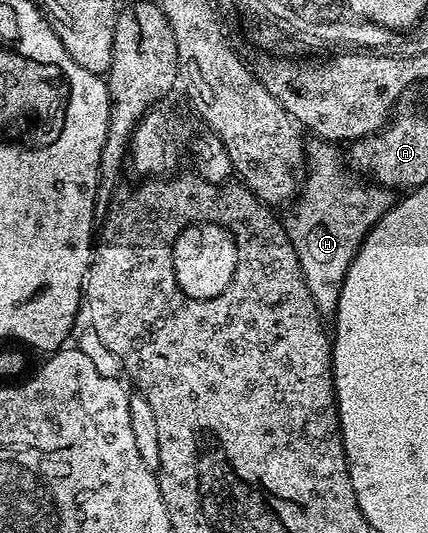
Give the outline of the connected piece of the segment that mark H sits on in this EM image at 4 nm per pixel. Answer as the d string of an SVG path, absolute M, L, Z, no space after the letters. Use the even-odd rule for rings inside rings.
M331 145L324 146L322 149L324 150L323 163L317 164L312 169L311 176L306 176L305 186L302 188L297 202L291 207L296 206L292 209L291 216L286 216L285 226L289 241L297 253L297 261L301 265L301 273L313 293L320 315L331 317L334 316L337 305L339 304L339 290L341 289L343 278L349 269L349 265L355 259L355 255L358 253L364 237L368 235L376 221L385 214L388 207L392 206L393 198L391 199L392 192L390 190L375 185L372 186L373 189L371 191L371 207L351 207L346 211L341 204L335 203L335 190L338 187L345 186L347 183L347 175L343 172L342 165L339 164L338 153L335 152L338 150Z

